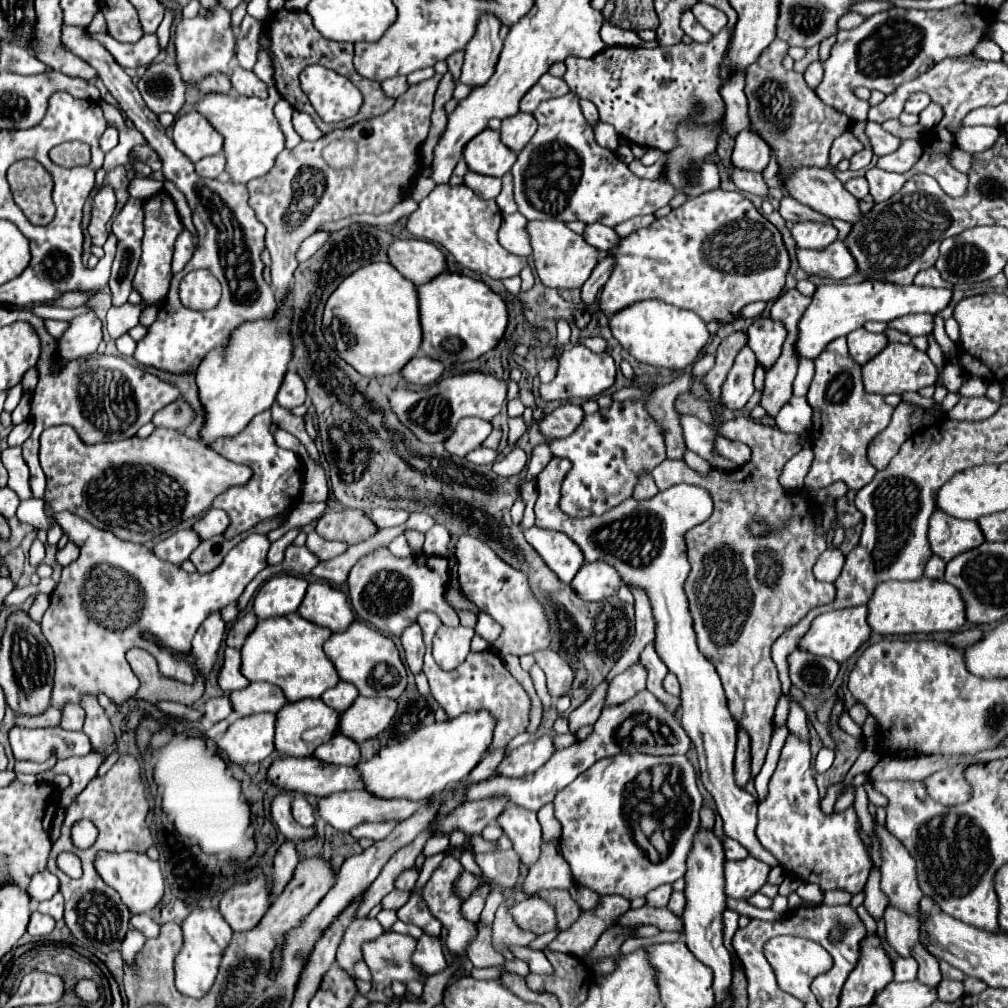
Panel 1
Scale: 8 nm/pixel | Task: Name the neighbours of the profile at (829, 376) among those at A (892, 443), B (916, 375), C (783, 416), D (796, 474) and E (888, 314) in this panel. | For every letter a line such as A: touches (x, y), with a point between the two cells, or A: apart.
A: touches (873, 438)
B: touches (864, 387)
C: touches (811, 413)
D: touches (810, 466)
E: touches (828, 344)

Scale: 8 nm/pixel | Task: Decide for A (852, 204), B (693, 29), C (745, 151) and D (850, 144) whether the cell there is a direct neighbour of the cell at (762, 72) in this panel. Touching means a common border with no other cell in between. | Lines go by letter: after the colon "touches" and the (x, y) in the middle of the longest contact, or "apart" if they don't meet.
A: touches (804, 167)
B: apart
C: touches (761, 139)
D: touches (832, 143)

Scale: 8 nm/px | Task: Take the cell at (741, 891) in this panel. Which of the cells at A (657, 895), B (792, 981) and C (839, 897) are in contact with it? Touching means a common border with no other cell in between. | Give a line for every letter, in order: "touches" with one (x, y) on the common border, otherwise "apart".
A: apart
B: apart
C: apart

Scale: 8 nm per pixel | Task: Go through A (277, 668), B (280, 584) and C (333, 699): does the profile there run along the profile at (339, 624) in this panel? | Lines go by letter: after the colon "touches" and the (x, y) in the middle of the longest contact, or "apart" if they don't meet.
A: touches (313, 622)
B: touches (303, 598)
C: apart

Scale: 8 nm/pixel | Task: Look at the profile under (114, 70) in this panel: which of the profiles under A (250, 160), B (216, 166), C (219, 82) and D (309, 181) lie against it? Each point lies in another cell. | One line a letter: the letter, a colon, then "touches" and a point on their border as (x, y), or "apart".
A: touches (238, 183)
B: touches (200, 175)
C: apart
D: touches (256, 216)

